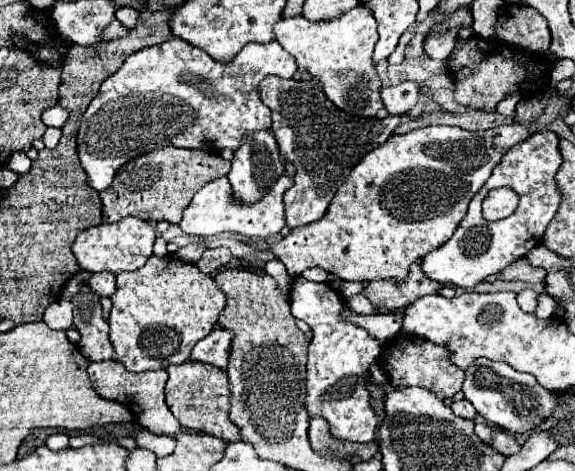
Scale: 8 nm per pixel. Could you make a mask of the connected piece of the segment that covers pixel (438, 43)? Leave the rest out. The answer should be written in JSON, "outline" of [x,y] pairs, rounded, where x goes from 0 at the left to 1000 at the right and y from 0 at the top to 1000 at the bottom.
{"outline":[[[797,59],[779,64],[772,72],[751,72],[737,85],[737,115],[751,127],[776,127],[790,102],[793,81],[797,81]]]}

